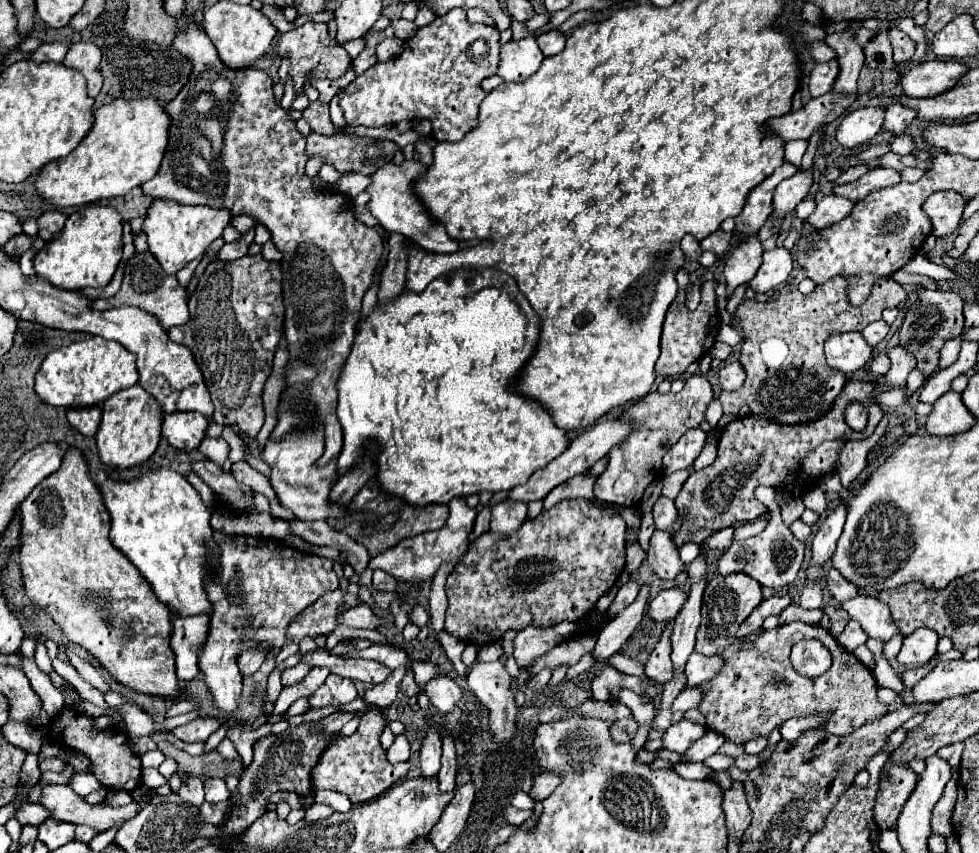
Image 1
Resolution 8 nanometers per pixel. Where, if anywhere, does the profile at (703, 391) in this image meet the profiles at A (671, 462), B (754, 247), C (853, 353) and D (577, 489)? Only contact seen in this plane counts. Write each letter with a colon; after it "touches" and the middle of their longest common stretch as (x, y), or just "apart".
A: touches (673, 445)
B: apart
C: apart
D: touches (593, 491)

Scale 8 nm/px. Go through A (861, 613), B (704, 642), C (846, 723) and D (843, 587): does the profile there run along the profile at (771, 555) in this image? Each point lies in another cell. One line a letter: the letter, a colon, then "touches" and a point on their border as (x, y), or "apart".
A: apart
B: touches (742, 573)
C: apart
D: apart

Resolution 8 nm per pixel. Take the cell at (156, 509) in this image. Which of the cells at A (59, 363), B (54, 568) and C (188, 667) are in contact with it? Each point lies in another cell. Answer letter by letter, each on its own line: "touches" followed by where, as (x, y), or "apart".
A: apart
B: touches (127, 557)
C: touches (191, 615)

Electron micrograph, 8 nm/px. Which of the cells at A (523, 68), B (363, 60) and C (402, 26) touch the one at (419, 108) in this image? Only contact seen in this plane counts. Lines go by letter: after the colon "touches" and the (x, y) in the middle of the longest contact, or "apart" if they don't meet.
A: touches (499, 59)
B: touches (368, 68)
C: touches (411, 36)

